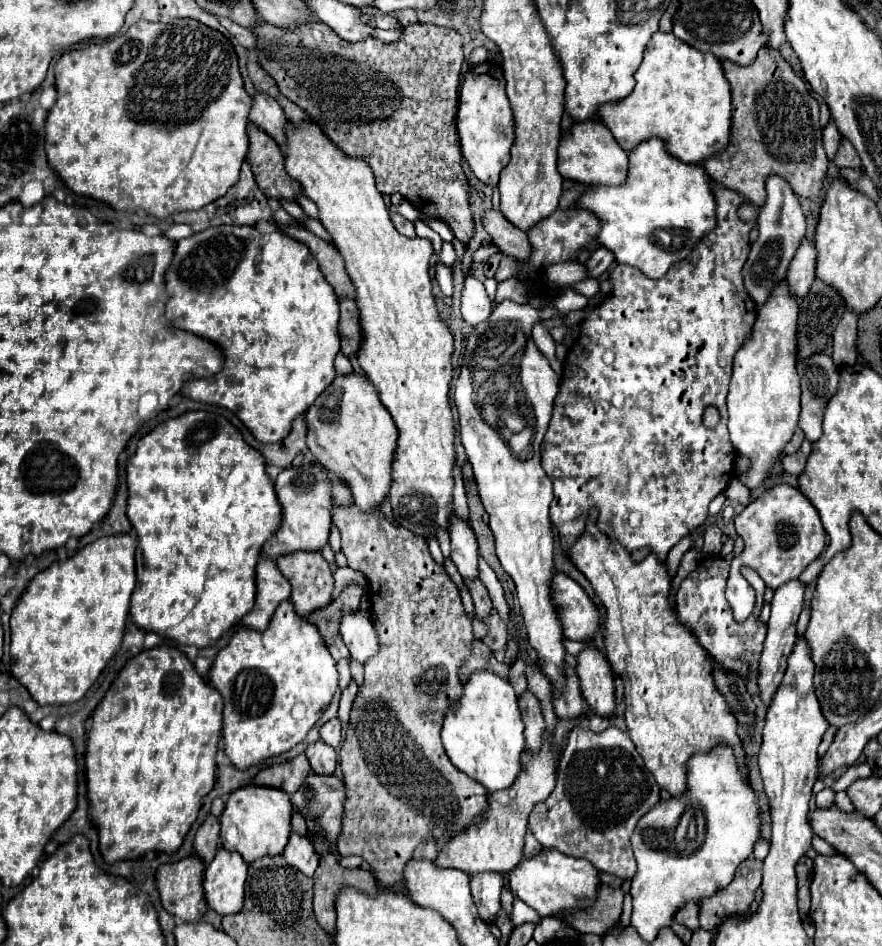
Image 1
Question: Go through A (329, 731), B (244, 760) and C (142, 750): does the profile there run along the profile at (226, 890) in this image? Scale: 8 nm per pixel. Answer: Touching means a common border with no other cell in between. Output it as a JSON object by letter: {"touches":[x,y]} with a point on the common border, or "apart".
{"A":"apart","B":"apart","C":"apart"}

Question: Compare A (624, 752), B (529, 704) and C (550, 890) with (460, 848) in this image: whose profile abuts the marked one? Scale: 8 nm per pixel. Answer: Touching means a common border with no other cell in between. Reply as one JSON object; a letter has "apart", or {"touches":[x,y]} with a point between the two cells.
{"A":{"touches":[556,775]},"B":{"touches":[539,746]},"C":{"touches":[514,867]}}

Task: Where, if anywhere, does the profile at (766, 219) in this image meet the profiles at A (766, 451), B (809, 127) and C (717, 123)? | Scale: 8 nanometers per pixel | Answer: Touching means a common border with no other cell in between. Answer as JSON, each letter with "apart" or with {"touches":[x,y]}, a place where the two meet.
{"A":{"touches":[770,292]},"B":{"touches":[781,177]},"C":"apart"}

